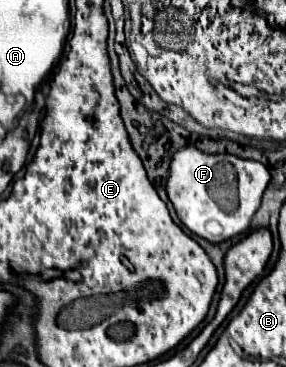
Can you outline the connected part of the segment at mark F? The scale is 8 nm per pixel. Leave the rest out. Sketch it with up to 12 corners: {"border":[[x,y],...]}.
{"border":[[172,156],[166,192],[208,242],[250,228],[268,182],[256,160]]}

